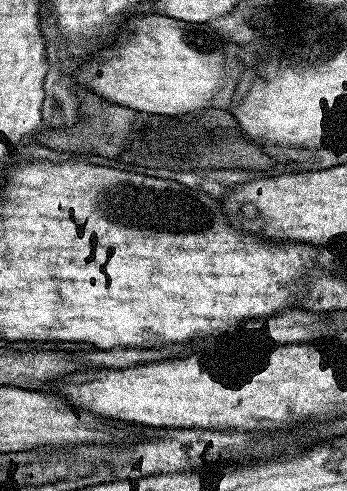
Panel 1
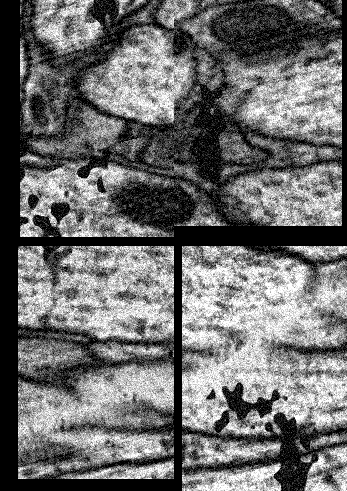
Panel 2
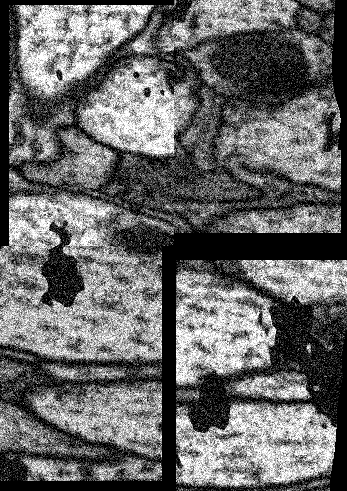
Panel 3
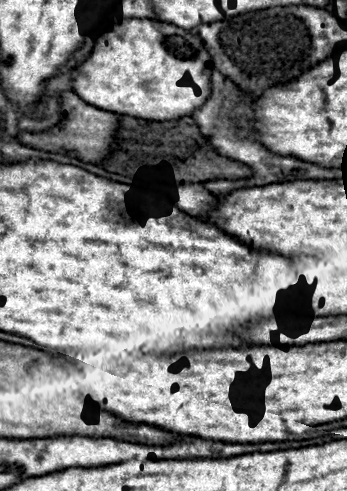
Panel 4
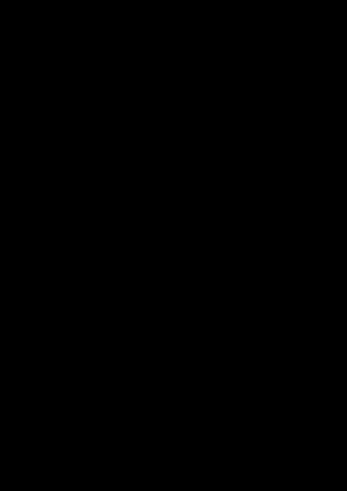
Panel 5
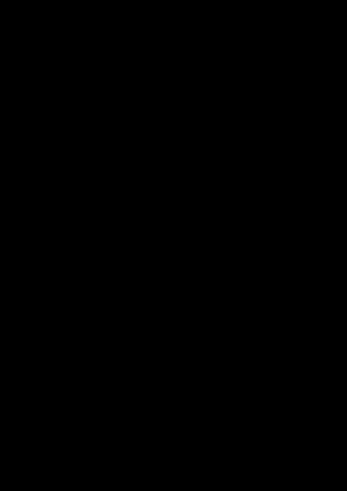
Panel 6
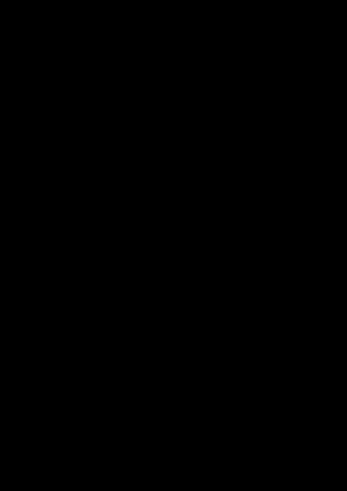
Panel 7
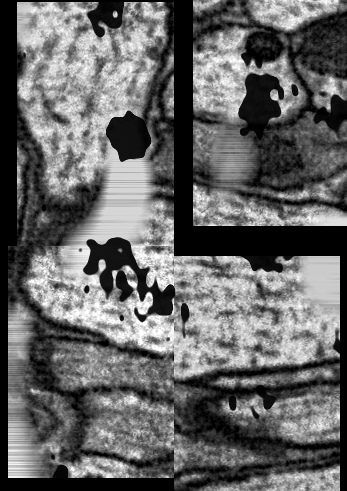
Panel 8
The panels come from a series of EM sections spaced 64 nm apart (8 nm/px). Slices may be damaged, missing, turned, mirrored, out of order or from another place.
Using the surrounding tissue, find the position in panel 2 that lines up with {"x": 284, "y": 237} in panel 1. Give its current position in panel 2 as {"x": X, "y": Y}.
{"x": 275, "y": 250}

